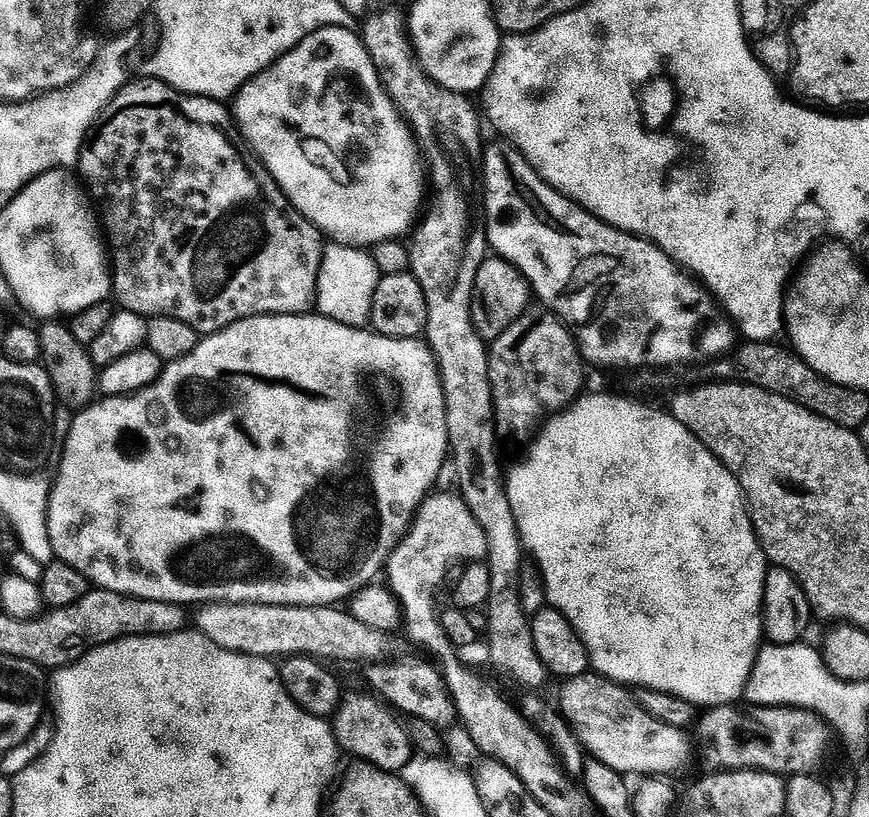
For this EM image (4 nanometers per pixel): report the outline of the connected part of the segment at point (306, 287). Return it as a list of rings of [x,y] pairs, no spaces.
[[[155,78],[149,80],[149,84],[128,82],[117,92],[107,106],[109,113],[116,113],[95,129],[96,137],[94,132],[91,139],[80,149],[78,161],[79,179],[87,195],[94,201],[94,208],[98,213],[107,247],[110,249],[112,291],[115,299],[120,299],[119,307],[129,312],[137,312],[145,318],[172,316],[188,323],[200,334],[211,334],[233,320],[249,315],[298,314],[307,309],[304,307],[313,303],[317,291],[316,283],[324,261],[325,237],[288,201],[286,194],[278,186],[278,182],[274,182],[259,156],[249,148],[233,113],[229,109],[227,112],[224,109],[227,107],[221,101],[212,100],[209,96],[180,92]]]

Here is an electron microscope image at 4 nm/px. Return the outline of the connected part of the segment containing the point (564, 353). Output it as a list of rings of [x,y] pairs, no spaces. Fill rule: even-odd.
[[[529,307],[511,324],[501,327],[495,333],[496,341],[488,344],[488,378],[499,435],[531,437],[539,433],[549,414],[567,408],[585,391],[586,361],[573,329],[571,332],[555,312],[539,307]]]

